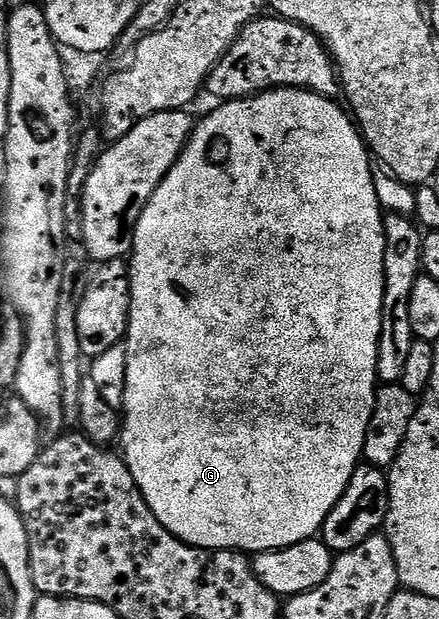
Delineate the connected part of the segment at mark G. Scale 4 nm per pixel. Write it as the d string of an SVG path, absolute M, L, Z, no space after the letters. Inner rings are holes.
M273 88L273 89L272 89L272 90L268 90L268 91L267 91L267 92L258 92L258 93L257 93L257 94L255 94L255 96L245 96L245 97L244 97L244 98L243 98L243 99L242 99L242 100L227 100L227 101L225 101L225 102L222 102L222 103L219 103L219 104L218 104L218 105L217 105L217 107L218 107L218 109L216 109L216 110L215 110L215 112L210 112L210 113L208 113L208 114L207 114L207 116L206 116L206 117L204 117L204 118L203 118L203 120L201 120L201 119L199 119L199 120L198 120L198 121L197 121L197 123L195 123L195 126L194 126L194 132L193 132L193 134L191 134L191 136L190 136L190 140L189 140L189 142L187 142L187 143L186 143L186 148L185 148L185 150L184 150L184 151L182 151L182 153L181 153L181 154L180 154L180 158L179 158L179 159L178 159L178 161L176 161L176 163L174 163L174 165L173 165L173 166L172 166L172 170L168 170L168 174L167 174L167 175L166 175L166 177L164 177L164 179L162 179L162 181L161 181L161 182L160 182L160 186L159 186L159 187L158 187L158 188L157 188L157 189L156 189L156 191L155 191L155 192L154 192L154 193L153 193L153 194L152 194L152 198L151 198L151 199L150 199L150 200L149 200L149 202L148 202L148 203L146 203L146 208L145 208L145 209L144 209L144 210L143 210L143 211L142 211L142 217L141 217L141 218L140 218L140 222L139 222L139 223L138 223L138 225L137 225L137 226L136 226L136 230L135 230L135 231L134 231L134 246L133 246L133 249L132 249L132 255L131 255L131 256L130 256L130 257L129 257L129 260L128 260L128 263L129 263L129 266L130 266L130 281L131 281L131 282L132 282L132 302L131 302L131 303L130 303L130 325L129 325L129 326L128 326L128 330L127 330L127 331L126 331L126 338L125 338L125 341L124 341L124 342L125 342L125 343L126 343L126 345L127 345L127 346L128 346L128 374L127 374L127 375L126 375L126 393L125 393L125 394L124 394L124 398L123 398L123 399L122 399L122 406L121 406L121 411L122 411L122 412L123 412L123 413L124 413L124 415L123 415L123 416L122 416L122 417L121 417L121 420L120 420L120 445L121 445L121 444L122 444L122 448L123 448L123 449L122 449L122 448L121 448L121 451L122 451L122 452L123 452L123 453L124 453L124 459L125 459L125 462L126 462L126 465L127 465L127 466L128 466L128 467L130 467L130 473L131 473L131 474L132 474L132 478L133 478L133 479L134 479L134 481L135 481L135 482L136 482L136 486L137 486L137 487L138 487L138 489L140 489L140 491L141 491L141 492L142 492L142 496L143 496L143 497L144 497L144 499L146 499L146 501L147 501L147 502L148 502L148 506L149 506L149 507L150 507L150 509L151 509L151 510L152 510L152 514L156 514L156 518L157 518L157 519L158 519L158 521L160 521L160 523L161 523L161 524L163 524L163 525L164 525L164 527L165 527L165 528L166 528L166 529L167 529L167 530L169 530L169 531L170 531L170 532L171 532L171 533L172 533L172 535L173 535L173 536L179 536L179 537L180 537L180 538L181 538L181 540L183 540L183 542L185 542L185 544L194 544L194 545L195 545L195 546L196 546L196 547L197 547L197 548L212 548L212 549L215 549L215 550L237 550L237 551L240 551L240 552L245 552L245 553L247 553L247 554L257 554L257 553L259 553L259 552L273 552L273 551L274 551L274 549L276 549L276 548L287 548L287 547L288 547L288 546L292 546L292 545L293 545L293 544L295 544L295 543L296 543L296 542L304 542L304 541L305 541L305 540L312 540L312 539L315 539L315 537L317 537L317 536L318 536L318 535L319 535L319 533L321 533L321 531L322 531L322 523L324 523L324 521L325 521L325 520L326 520L326 519L327 519L327 518L328 518L328 514L332 514L332 506L336 506L336 502L340 502L340 498L341 498L341 497L342 497L342 495L343 495L343 494L344 494L344 490L348 490L348 482L352 482L352 474L353 474L353 473L354 473L354 471L355 471L355 470L357 470L357 468L358 468L358 466L359 466L359 464L361 464L361 463L363 463L363 460L364 460L364 457L363 457L363 454L362 454L362 451L363 451L363 450L364 450L364 442L365 442L365 441L366 441L366 435L367 435L367 434L368 434L368 426L369 426L369 425L370 425L370 423L371 423L371 422L372 422L372 410L373 410L373 409L374 409L374 407L375 407L375 406L376 406L376 394L377 394L377 393L378 393L378 389L379 389L379 387L380 387L380 381L379 381L379 379L378 379L378 351L379 351L379 350L380 350L380 330L381 330L381 329L382 329L382 315L383 315L383 314L384 314L384 286L385 286L385 285L386 285L386 279L385 279L385 278L384 278L384 242L385 242L385 241L386 241L386 235L385 235L385 234L384 234L384 213L383 213L383 210L382 210L382 207L381 207L381 206L380 206L380 202L379 202L379 201L378 201L378 199L377 199L377 198L376 198L376 186L375 186L375 185L374 185L374 183L373 183L373 182L372 182L372 170L371 170L371 169L370 169L370 162L371 162L371 159L372 159L372 153L371 153L371 151L370 151L370 149L369 149L369 147L368 147L368 145L367 145L367 143L366 143L366 141L365 141L365 140L363 140L363 139L362 139L362 133L361 133L361 131L360 131L360 129L359 129L359 127L358 127L358 125L357 125L357 123L355 123L355 121L354 121L354 120L353 120L353 119L352 119L352 116L351 116L351 113L350 113L350 112L349 112L349 111L347 111L347 109L346 109L346 108L345 108L345 107L343 107L343 105L342 105L342 104L341 104L341 103L339 103L339 104L340 104L340 105L338 105L338 104L337 104L337 103L338 103L338 102L339 102L339 101L338 101L338 100L337 100L337 99L334 99L334 98L331 98L331 97L329 97L329 96L321 96L321 95L320 95L320 94L316 94L316 93L315 93L315 92L312 92L312 91L310 91L310 89L308 89L308 88Z

